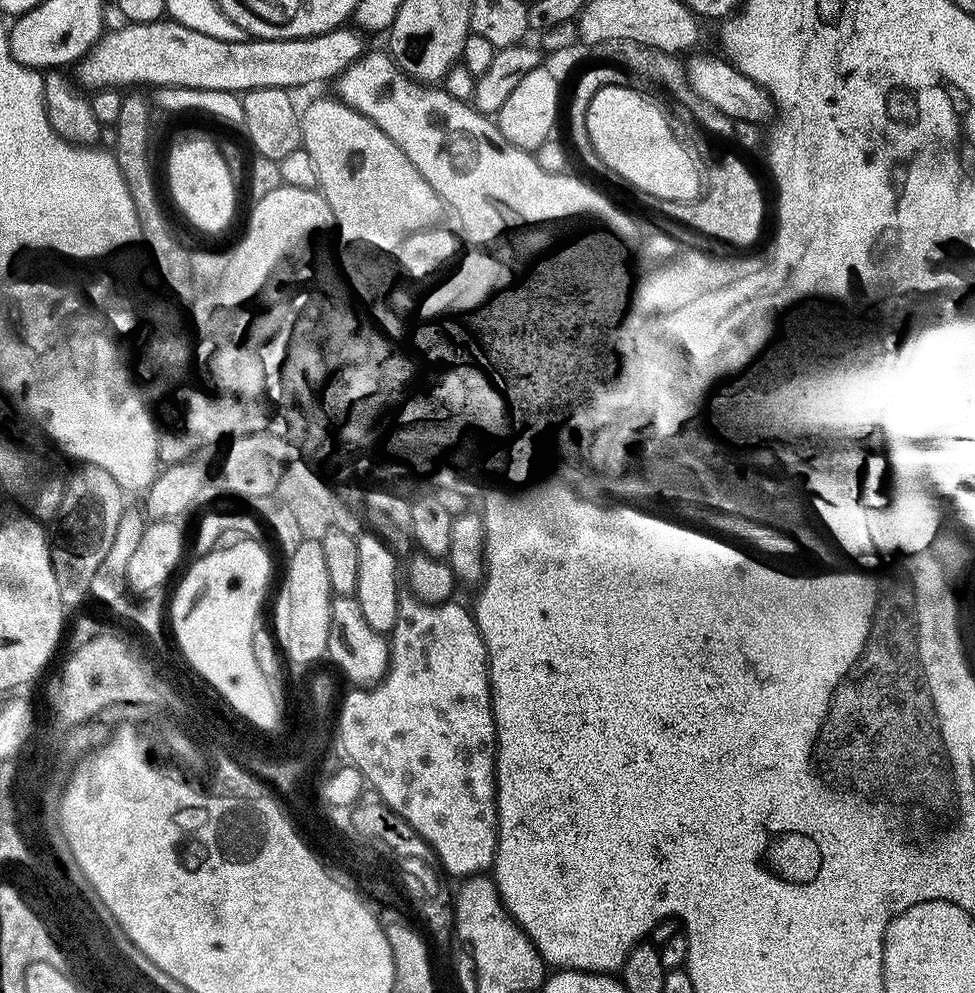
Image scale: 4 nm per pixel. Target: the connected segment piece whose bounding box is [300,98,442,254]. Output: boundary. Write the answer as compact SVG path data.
M339 98L332 100L312 100L303 105L300 112L300 139L302 147L314 158L318 170L318 191L324 195L336 219L335 231L348 244L361 244L364 248L374 248L377 253L391 253L399 249L401 242L410 234L423 228L433 227L440 216L442 201L439 194L418 174L414 162L398 150L384 131L370 118L350 107Z

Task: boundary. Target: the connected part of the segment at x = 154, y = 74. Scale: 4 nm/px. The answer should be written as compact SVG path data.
M171 18L145 24L123 25L105 31L97 44L76 61L75 83L84 90L128 86L163 86L165 88L201 88L243 94L252 88L287 88L297 90L307 84L335 81L345 69L364 55L365 37L355 27L341 26L317 36L289 40L222 41L221 38L187 29Z

